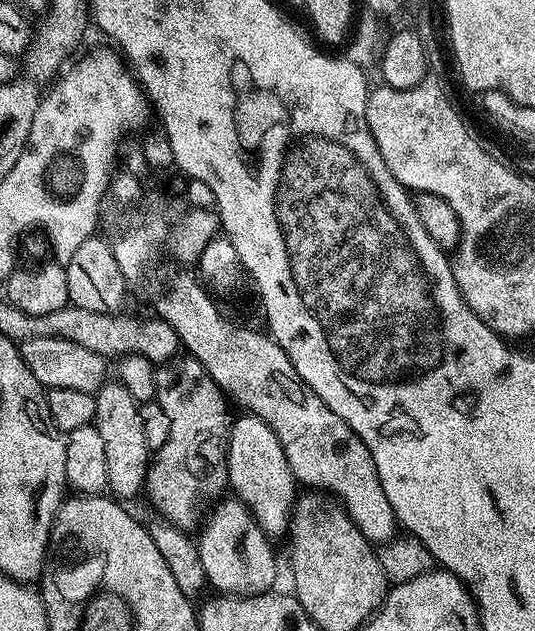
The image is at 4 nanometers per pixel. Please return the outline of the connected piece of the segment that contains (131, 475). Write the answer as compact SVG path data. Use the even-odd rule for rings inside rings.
M107 380L95 391L95 416L93 422L103 439L103 449L107 452L108 489L118 499L133 498L142 493L145 477L149 475L151 452L147 448L147 439L143 437L143 420L141 408L127 392L124 381Z

